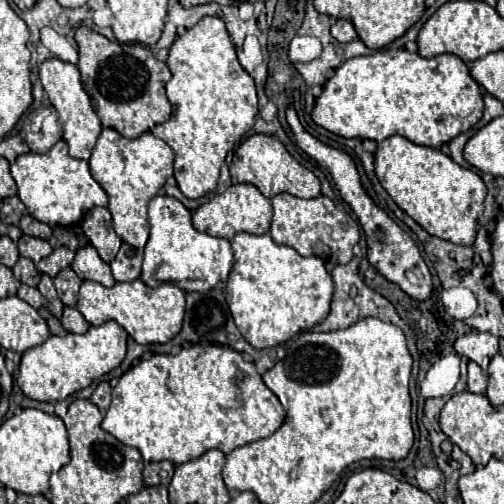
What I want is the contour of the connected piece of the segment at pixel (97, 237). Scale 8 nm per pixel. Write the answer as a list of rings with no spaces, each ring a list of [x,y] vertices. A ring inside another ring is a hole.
[[[92,207],[92,211],[88,211],[82,219],[82,231],[96,247],[102,261],[110,263],[116,257],[122,241],[112,229],[112,217],[106,207]]]

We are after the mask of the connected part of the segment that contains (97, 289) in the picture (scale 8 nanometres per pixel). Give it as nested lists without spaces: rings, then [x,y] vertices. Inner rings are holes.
[[[140,279],[132,283],[114,283],[112,287],[104,287],[96,281],[84,281],[78,293],[76,307],[90,325],[116,321],[140,345],[168,343],[182,329],[184,291],[172,283],[164,283],[152,289],[144,285]]]

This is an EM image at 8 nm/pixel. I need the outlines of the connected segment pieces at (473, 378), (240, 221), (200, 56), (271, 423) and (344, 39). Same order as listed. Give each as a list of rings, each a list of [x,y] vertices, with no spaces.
[[[468,361],[468,391],[470,393],[486,393],[488,377],[474,361]]]
[[[246,183],[230,185],[224,193],[200,205],[192,215],[192,223],[198,231],[212,237],[222,237],[222,239],[232,239],[240,231],[246,231],[252,235],[264,235],[270,229],[270,219],[272,219],[270,199],[264,197],[254,185],[246,185]]]
[[[202,17],[192,29],[180,35],[172,47],[166,65],[172,71],[172,79],[166,83],[166,95],[172,105],[172,117],[168,123],[160,123],[152,129],[152,135],[166,141],[174,151],[174,177],[180,191],[188,199],[204,197],[212,193],[218,183],[220,167],[225,164],[226,153],[252,129],[258,113],[258,96],[254,79],[240,67],[234,43],[218,17]]]
[[[192,344],[188,349],[182,349],[180,353],[168,353],[168,355],[152,355],[150,359],[140,359],[130,371],[126,371],[118,385],[112,389],[112,403],[110,403],[110,409],[102,421],[102,429],[108,431],[110,435],[114,435],[120,443],[128,445],[128,447],[136,447],[144,461],[172,461],[174,465],[180,465],[180,463],[188,463],[192,459],[198,459],[202,453],[206,453],[208,449],[220,449],[222,453],[232,453],[236,447],[242,447],[242,445],[248,445],[252,441],[258,441],[258,439],[264,439],[264,437],[270,437],[272,433],[278,431],[278,427],[282,425],[286,417],[286,409],[280,405],[278,397],[264,385],[262,377],[258,375],[256,367],[252,361],[246,361],[242,353],[230,349],[227,345],[218,346],[214,344],[198,345]]]
[[[336,19],[332,23],[332,37],[338,41],[338,43],[350,43],[354,39],[358,39],[358,33],[354,29],[354,25],[348,21],[348,19]]]

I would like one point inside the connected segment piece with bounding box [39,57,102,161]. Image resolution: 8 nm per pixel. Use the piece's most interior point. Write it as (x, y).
(61, 80)

